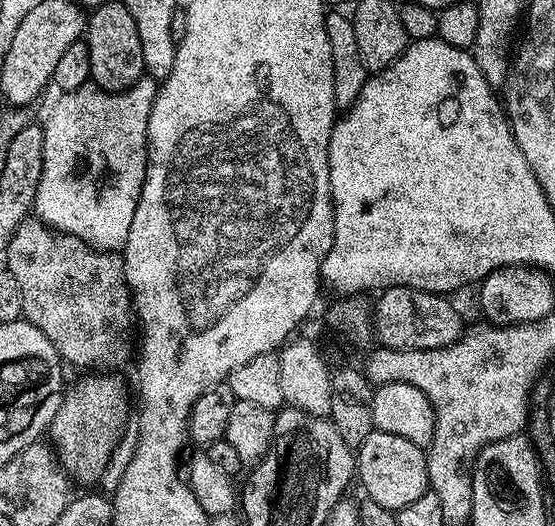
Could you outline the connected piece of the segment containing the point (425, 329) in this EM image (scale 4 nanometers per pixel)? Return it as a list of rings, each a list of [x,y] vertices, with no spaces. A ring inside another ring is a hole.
[[[396,285],[380,290],[378,297],[373,324],[376,340],[386,349],[442,349],[463,335],[463,319],[448,296]]]

